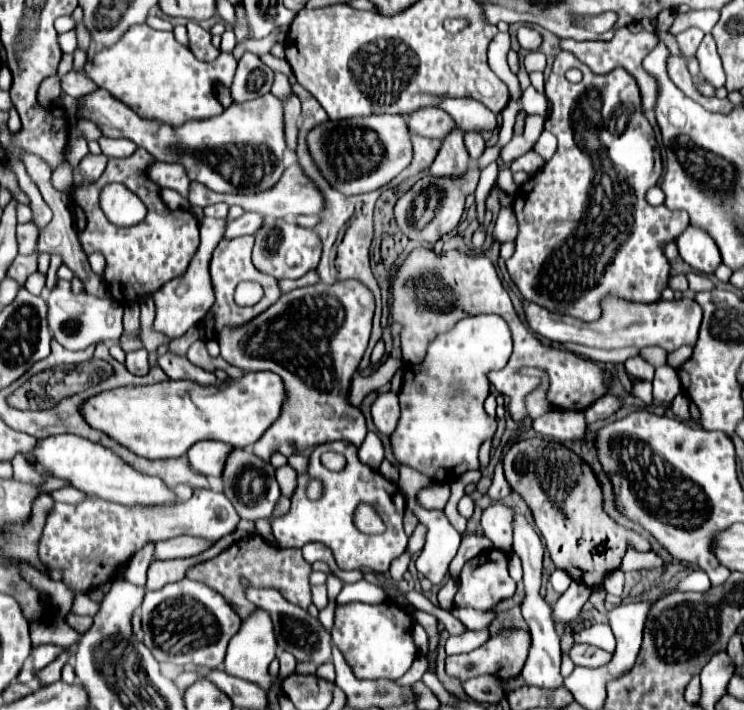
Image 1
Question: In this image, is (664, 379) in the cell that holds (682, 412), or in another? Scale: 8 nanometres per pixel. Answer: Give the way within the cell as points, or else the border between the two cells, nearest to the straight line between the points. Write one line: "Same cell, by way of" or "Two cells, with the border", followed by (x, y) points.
Two cells, with the border (668, 408), (670, 404), (673, 402), (673, 399), (675, 399), (675, 397), (677, 397), (679, 393), (684, 392)

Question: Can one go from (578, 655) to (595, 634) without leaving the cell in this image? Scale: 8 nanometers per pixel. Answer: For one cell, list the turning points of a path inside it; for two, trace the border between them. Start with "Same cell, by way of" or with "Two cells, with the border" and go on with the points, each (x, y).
Two cells, with the border (575, 644), (591, 644), (600, 647), (601, 649), (608, 651), (609, 653)

